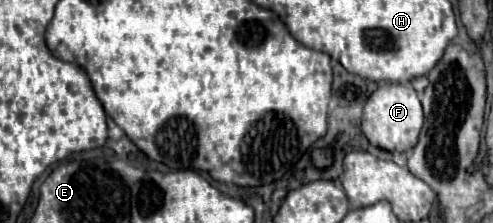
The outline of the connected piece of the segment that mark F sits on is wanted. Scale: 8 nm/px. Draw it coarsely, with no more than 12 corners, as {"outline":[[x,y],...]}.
{"outline":[[410,83],[368,97],[362,133],[386,151],[408,151],[422,129]]}

